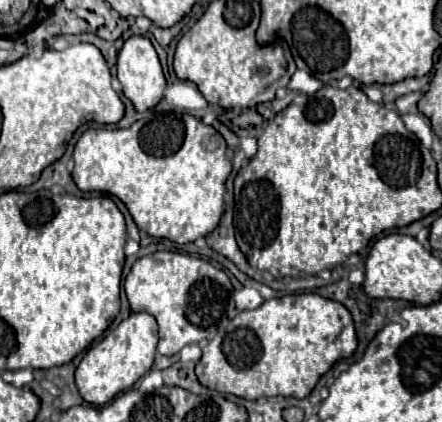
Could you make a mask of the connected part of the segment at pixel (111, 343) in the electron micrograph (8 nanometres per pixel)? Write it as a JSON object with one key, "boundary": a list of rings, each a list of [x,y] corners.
{"boundary":[[[132,312],[126,320],[120,322],[116,330],[108,332],[80,360],[76,368],[76,386],[80,396],[88,404],[102,406],[110,402],[116,394],[128,390],[144,372],[152,368],[156,356],[156,344],[158,344],[156,320],[146,312],[138,312],[138,314]]]}

